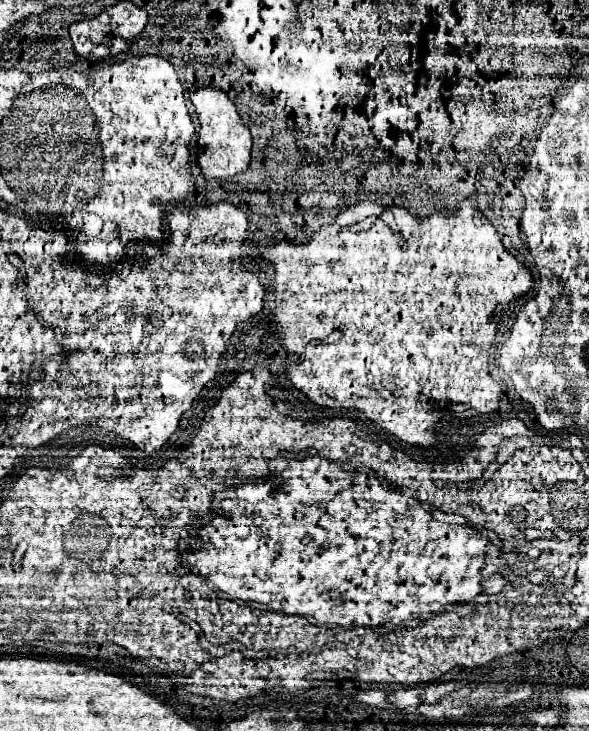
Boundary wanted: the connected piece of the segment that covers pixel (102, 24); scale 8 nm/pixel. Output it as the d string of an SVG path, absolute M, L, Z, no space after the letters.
M119 1L117 5L105 9L101 15L93 17L93 19L73 23L73 25L69 27L69 35L71 35L71 41L73 41L75 53L77 53L79 57L89 57L89 51L91 51L95 45L109 45L109 47L113 47L115 51L127 49L127 47L141 35L141 31L145 29L145 23L147 23L147 13L145 13L145 9L133 5L131 1Z

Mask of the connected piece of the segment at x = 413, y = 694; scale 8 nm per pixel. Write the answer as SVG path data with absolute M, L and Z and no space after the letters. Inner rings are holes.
M415 685L415 687L405 687L387 697L387 703L393 707L407 707L407 705L419 705L427 697L427 685Z

